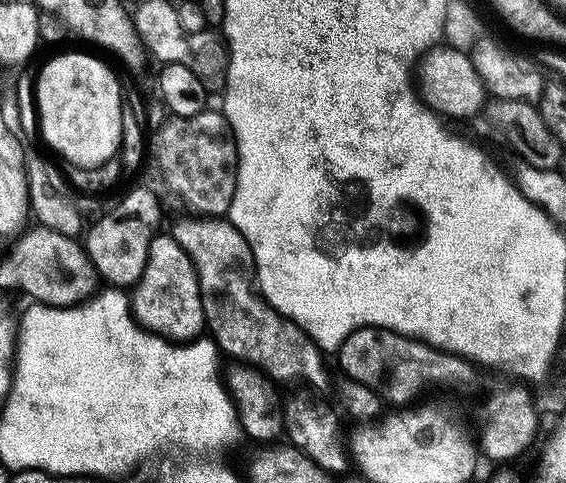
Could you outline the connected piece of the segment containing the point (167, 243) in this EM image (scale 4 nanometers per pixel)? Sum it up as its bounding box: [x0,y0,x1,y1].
[131,234,206,342]

